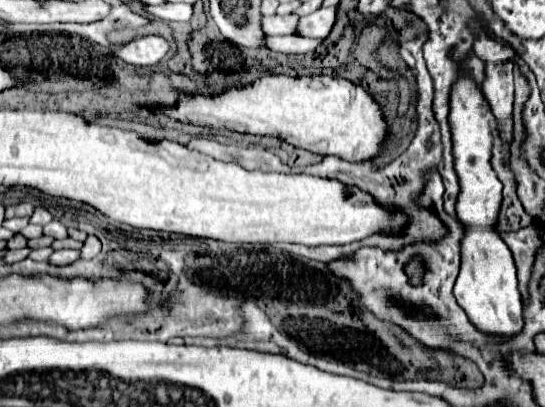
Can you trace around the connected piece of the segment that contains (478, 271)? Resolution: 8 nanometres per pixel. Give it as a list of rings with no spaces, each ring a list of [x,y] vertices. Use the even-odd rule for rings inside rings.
[[[463,77],[453,85],[449,103],[449,121],[453,133],[455,171],[459,175],[461,193],[457,199],[457,217],[467,233],[461,241],[461,271],[455,283],[455,299],[467,313],[469,321],[487,335],[515,337],[523,329],[523,303],[517,289],[515,263],[509,247],[493,229],[501,205],[501,181],[491,169],[491,127],[487,119],[487,99],[481,89]]]

